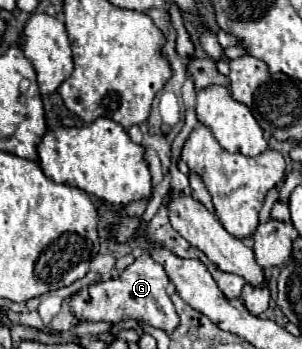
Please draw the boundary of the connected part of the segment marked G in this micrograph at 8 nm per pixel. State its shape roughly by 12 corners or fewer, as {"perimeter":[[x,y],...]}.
{"perimeter":[[146,253],[68,299],[72,315],[172,333],[168,275]]}

